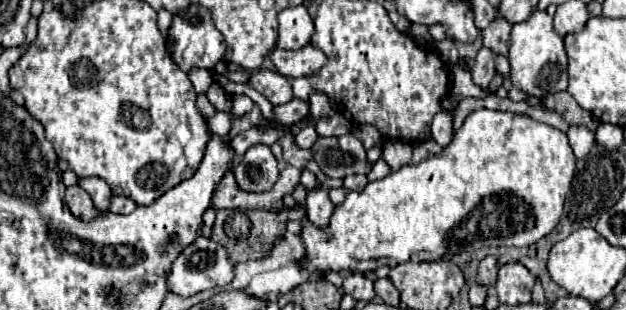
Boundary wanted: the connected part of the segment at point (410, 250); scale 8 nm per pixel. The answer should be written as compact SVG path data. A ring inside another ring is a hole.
M474 110L440 156L432 156L418 166L408 164L382 180L368 182L362 192L348 192L346 200L334 206L328 226L318 228L304 216L300 220L304 246L304 256L298 262L300 270L308 274L316 270L320 274L340 270L374 272L380 266L434 262L446 254L472 252L482 246L530 246L556 228L574 178L574 164L576 158L562 130L524 114Z

